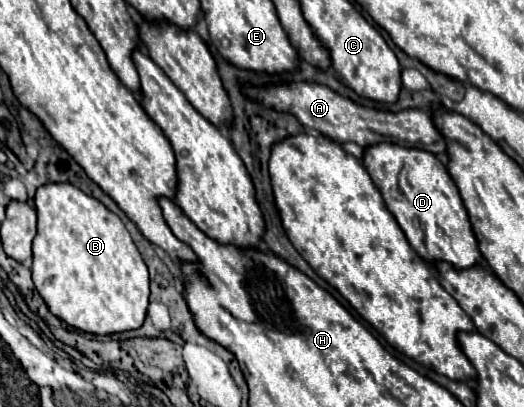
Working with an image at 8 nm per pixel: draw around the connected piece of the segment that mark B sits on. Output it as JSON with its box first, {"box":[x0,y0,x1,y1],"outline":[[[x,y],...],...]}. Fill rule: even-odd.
{"box":[32,183,148,335],"outline":[[[48,183],[34,197],[38,233],[32,253],[32,281],[50,313],[70,327],[112,335],[138,329],[148,309],[148,269],[124,223],[98,199],[70,183]]]}

